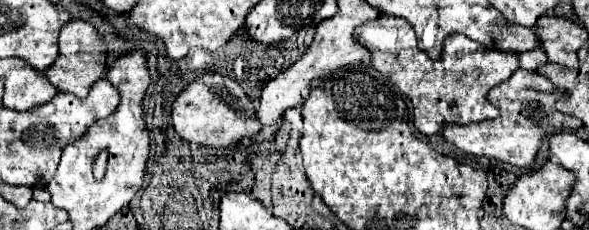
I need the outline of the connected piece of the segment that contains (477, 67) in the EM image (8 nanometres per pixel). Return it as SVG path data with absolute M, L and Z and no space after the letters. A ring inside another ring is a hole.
M382 17L362 25L356 35L358 41L370 49L372 65L382 75L394 77L394 85L398 85L398 89L414 103L414 127L424 135L438 135L448 123L462 125L498 117L500 109L488 101L488 91L510 79L520 67L516 53L488 49L466 35L450 35L444 53L438 59L430 59L416 47L416 35L410 23L400 17Z

